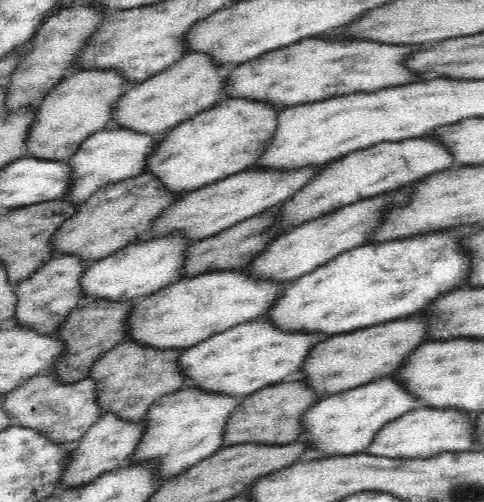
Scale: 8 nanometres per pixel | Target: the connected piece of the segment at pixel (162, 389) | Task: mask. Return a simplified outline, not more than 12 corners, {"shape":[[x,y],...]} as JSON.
{"shape":[[133,339],[93,365],[99,406],[133,422],[190,382],[185,348]]}

